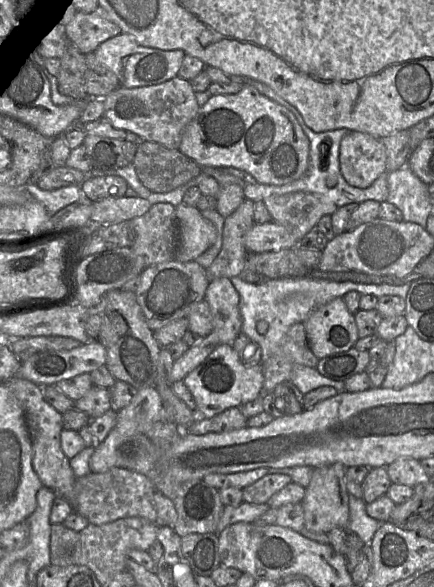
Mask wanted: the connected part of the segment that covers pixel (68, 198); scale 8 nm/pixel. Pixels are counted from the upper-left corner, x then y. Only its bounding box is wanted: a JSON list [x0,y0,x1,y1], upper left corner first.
[26,184,82,217]

